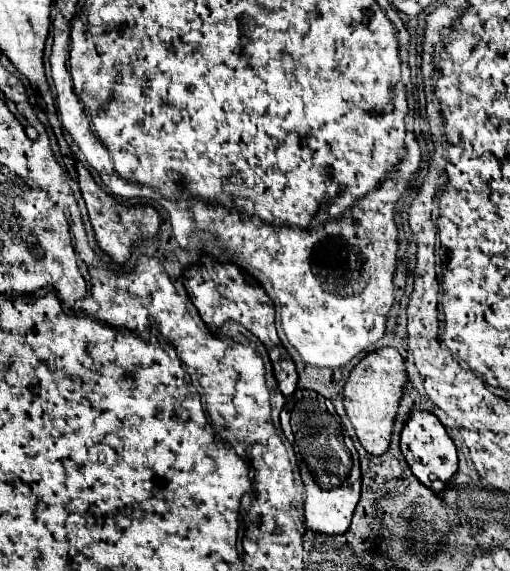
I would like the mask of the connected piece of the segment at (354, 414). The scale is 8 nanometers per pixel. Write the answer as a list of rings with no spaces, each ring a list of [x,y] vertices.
[[[379,348],[375,352],[369,352],[351,370],[351,376],[343,388],[343,404],[345,404],[349,420],[353,422],[357,430],[359,442],[369,454],[381,456],[387,452],[405,382],[407,382],[405,364],[401,354],[395,348]]]

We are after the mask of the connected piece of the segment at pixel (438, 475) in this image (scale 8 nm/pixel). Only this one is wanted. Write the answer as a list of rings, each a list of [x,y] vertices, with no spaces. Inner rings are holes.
[[[411,410],[407,422],[401,430],[401,452],[411,468],[411,472],[419,478],[435,494],[445,490],[445,482],[457,472],[457,450],[447,430],[439,422],[439,418],[427,410]]]

